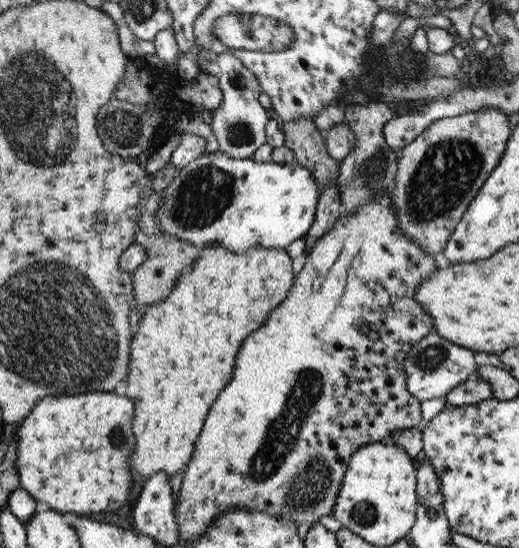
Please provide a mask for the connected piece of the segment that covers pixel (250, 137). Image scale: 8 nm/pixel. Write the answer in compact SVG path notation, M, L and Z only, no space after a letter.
M229 51L214 55L215 73L223 93L222 102L212 113L210 128L216 137L218 151L230 158L253 158L255 151L267 143L266 124L269 122L267 111L258 100L261 87L258 78L240 59Z

